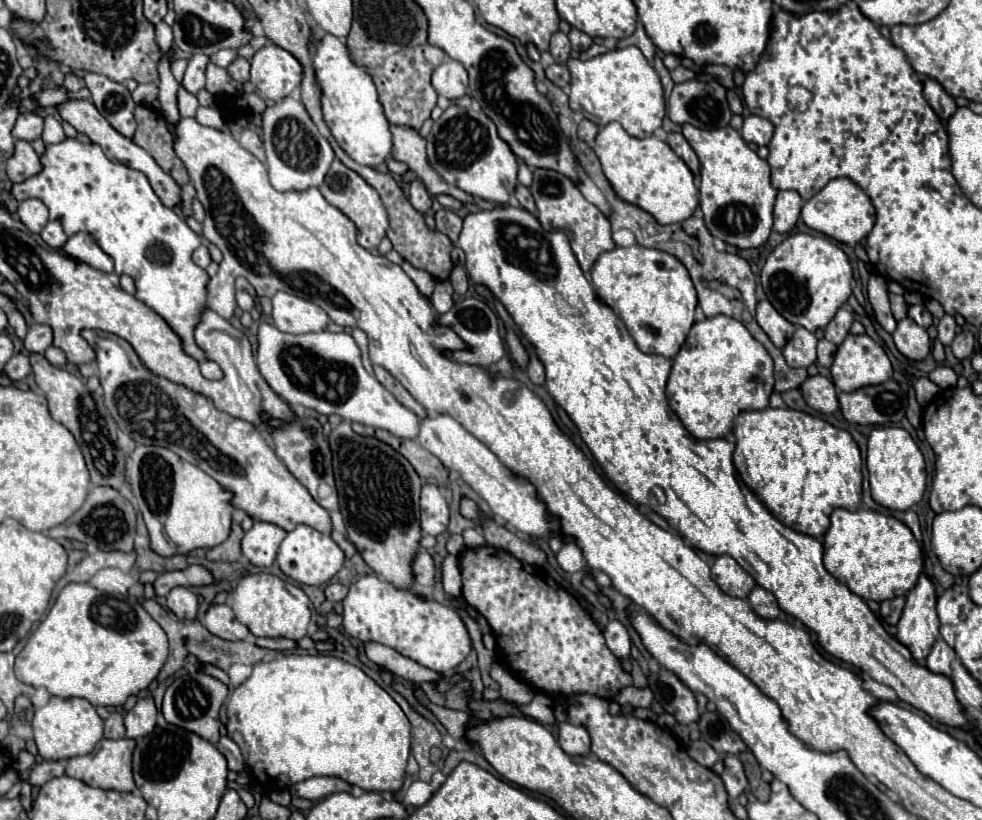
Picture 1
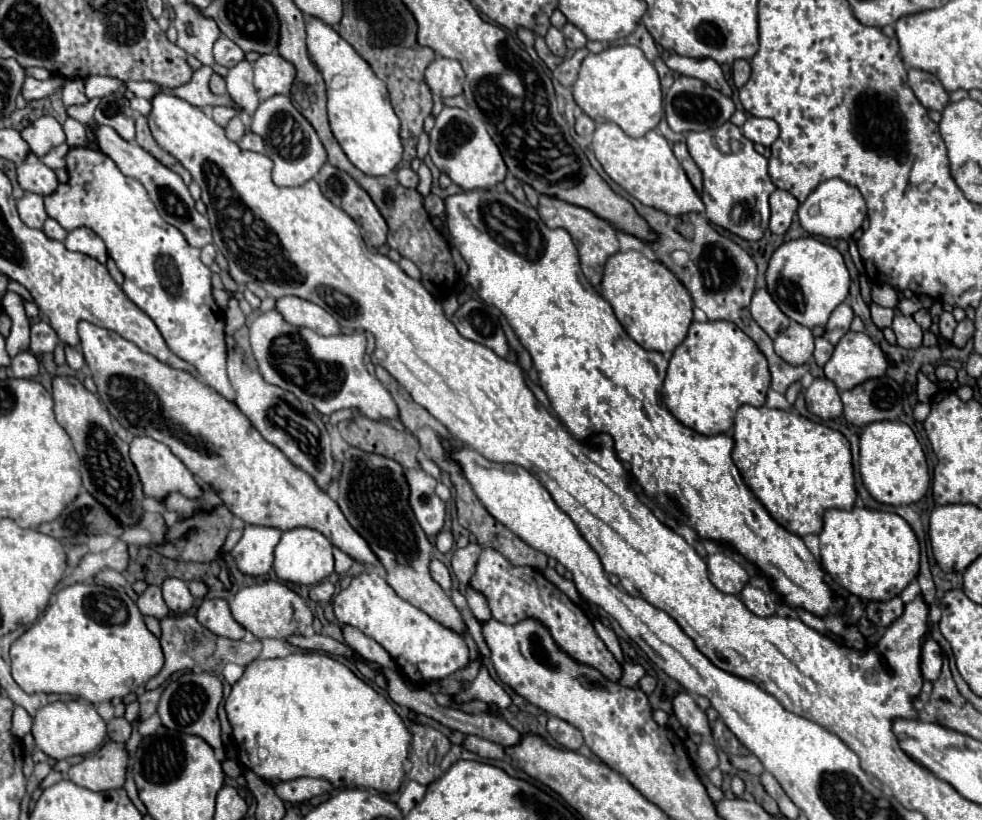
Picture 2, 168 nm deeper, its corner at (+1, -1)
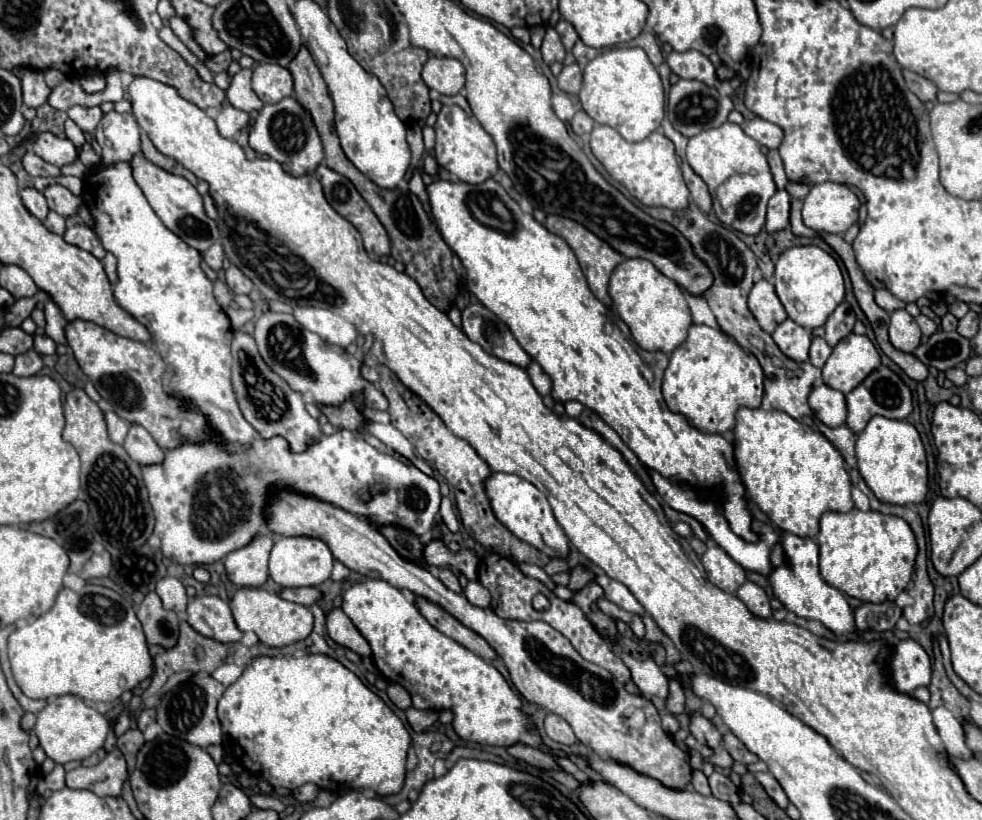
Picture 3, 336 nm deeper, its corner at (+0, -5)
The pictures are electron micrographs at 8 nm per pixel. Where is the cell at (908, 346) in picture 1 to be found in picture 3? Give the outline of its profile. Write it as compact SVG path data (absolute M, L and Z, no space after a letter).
M906 309L892 313L890 341L896 349L904 353L912 353L920 345L920 327L916 325L914 317Z

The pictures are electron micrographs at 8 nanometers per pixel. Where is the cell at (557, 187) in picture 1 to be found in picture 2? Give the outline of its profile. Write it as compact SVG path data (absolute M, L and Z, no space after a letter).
M539 195L539 207L537 207L543 223L551 229L567 229L577 251L579 251L579 261L581 261L581 271L583 275L587 277L587 281L593 285L593 287L599 287L601 283L601 277L603 277L603 267L605 267L605 261L609 255L617 253L619 251L619 243L617 243L617 235L615 235L615 229L611 227L609 221L597 217L595 213L591 213L589 209L583 209L583 207L577 207L577 205L571 205L567 201L561 201L557 197L549 197L549 195Z

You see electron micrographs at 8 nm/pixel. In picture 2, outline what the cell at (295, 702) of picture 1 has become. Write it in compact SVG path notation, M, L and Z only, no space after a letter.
M293 653L283 659L255 659L233 685L225 709L233 727L239 761L271 785L299 777L319 777L331 781L335 789L371 787L379 793L391 794L401 787L405 775L403 761L411 743L409 729L381 693L329 655Z

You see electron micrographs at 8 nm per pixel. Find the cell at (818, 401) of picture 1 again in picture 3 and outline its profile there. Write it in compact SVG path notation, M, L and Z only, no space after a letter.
M818 385L810 393L810 409L828 427L840 427L846 423L844 395L828 385Z

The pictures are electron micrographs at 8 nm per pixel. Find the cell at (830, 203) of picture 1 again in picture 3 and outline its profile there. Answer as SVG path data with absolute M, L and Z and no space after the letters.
M824 181L806 195L802 221L814 231L846 233L858 221L858 209L860 199L850 187Z

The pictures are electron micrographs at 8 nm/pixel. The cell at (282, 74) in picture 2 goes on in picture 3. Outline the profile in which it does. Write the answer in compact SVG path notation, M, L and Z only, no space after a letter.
M262 63L254 67L252 89L264 103L278 103L292 93L292 75L280 65Z

